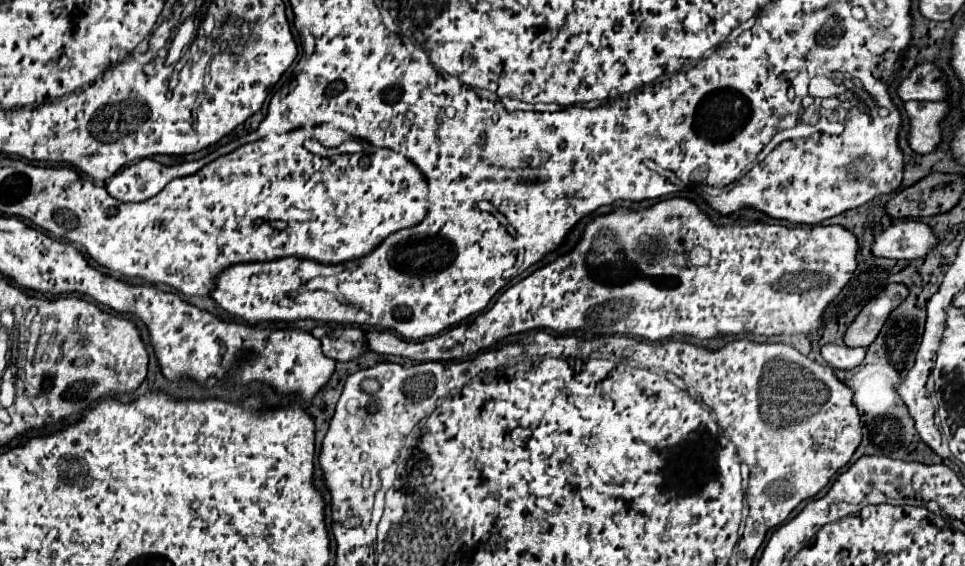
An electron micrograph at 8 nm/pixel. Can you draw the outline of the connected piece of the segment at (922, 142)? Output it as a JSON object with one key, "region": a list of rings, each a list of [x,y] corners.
{"region":[[[906,101],[904,103],[910,131],[908,145],[916,153],[930,153],[940,141],[940,121],[948,113],[944,101]]]}

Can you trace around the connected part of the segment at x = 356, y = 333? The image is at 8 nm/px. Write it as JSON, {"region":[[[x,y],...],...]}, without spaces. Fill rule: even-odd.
{"region":[[[318,325],[310,331],[322,341],[322,351],[334,361],[350,361],[364,353],[364,333],[358,326]]]}

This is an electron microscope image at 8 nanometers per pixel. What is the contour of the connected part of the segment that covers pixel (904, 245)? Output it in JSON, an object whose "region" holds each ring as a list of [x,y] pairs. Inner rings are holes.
{"region":[[[900,221],[874,237],[872,255],[888,259],[918,259],[938,243],[932,229],[918,221]]]}

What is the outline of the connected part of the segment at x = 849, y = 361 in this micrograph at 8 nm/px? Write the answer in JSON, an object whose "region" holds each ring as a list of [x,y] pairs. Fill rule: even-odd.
{"region":[[[826,343],[820,349],[820,353],[826,359],[826,363],[834,369],[854,369],[862,363],[866,349],[852,349],[852,347],[846,347],[846,345]]]}

